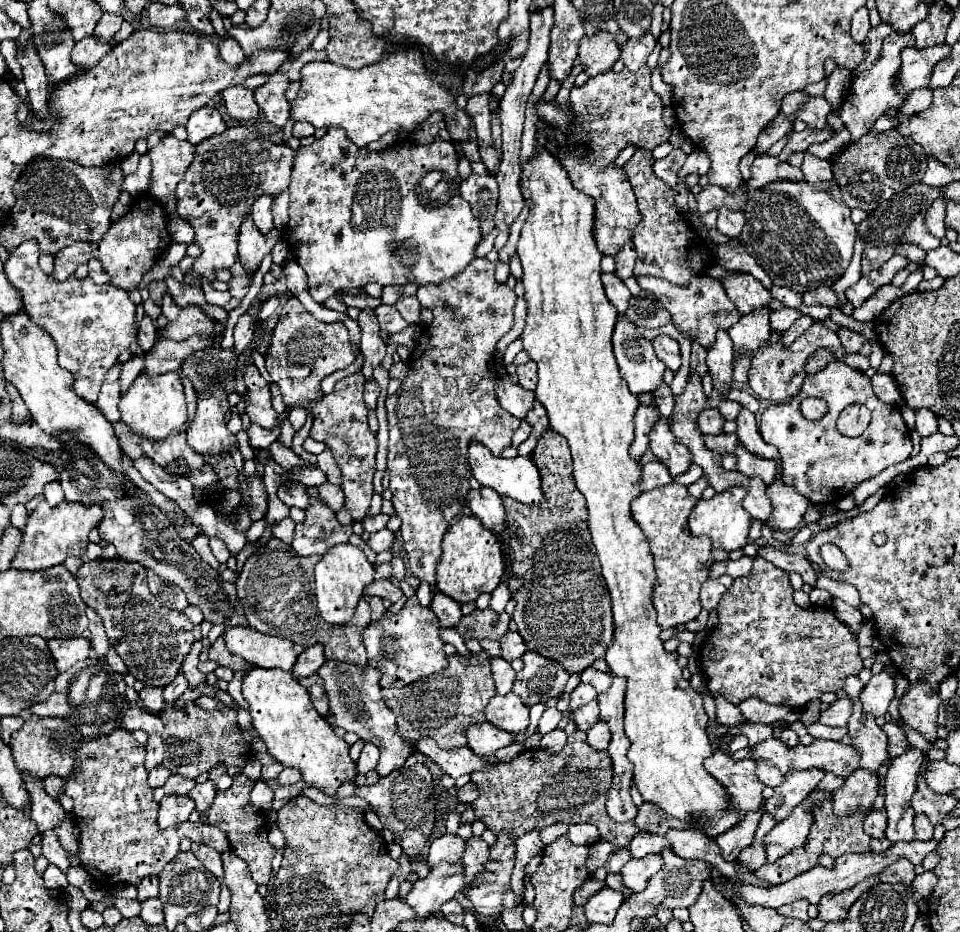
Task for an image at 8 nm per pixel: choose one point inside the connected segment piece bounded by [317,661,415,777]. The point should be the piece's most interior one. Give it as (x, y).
(354, 694)

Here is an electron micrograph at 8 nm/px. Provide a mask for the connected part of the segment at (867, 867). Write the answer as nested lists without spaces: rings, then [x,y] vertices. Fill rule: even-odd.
[[[929,839],[929,841],[911,841],[911,843],[893,843],[891,849],[887,849],[885,853],[851,853],[851,855],[841,855],[835,859],[833,867],[827,869],[827,867],[821,867],[817,865],[815,869],[807,871],[807,873],[801,873],[797,877],[793,877],[791,881],[787,883],[781,883],[781,885],[773,885],[769,889],[761,889],[761,887],[755,887],[755,885],[747,885],[747,883],[733,883],[735,891],[741,891],[741,897],[751,903],[751,905],[763,905],[763,907],[781,907],[781,905],[787,905],[791,901],[797,901],[797,899],[807,899],[809,903],[817,905],[821,901],[823,895],[835,895],[835,893],[841,893],[845,889],[851,889],[853,885],[857,885],[859,881],[863,881],[865,877],[869,875],[877,875],[881,873],[883,869],[887,869],[889,865],[893,865],[897,859],[905,857],[909,859],[913,865],[919,865],[923,863],[923,859],[935,851],[939,847],[939,841],[937,839]]]

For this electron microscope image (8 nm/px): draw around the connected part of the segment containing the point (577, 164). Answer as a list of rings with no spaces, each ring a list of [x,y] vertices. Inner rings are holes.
[[[643,65],[635,73],[629,69],[623,69],[621,73],[609,71],[601,73],[601,77],[591,77],[581,87],[573,87],[571,115],[573,125],[565,133],[567,147],[559,147],[559,163],[567,169],[573,185],[595,201],[593,237],[599,251],[603,255],[617,255],[617,251],[631,239],[641,215],[627,173],[613,161],[627,145],[639,145],[651,151],[661,143],[669,143],[671,135],[671,129],[663,123],[663,103],[651,89],[651,69]],[[577,149],[587,151],[589,159],[579,159],[575,155]]]

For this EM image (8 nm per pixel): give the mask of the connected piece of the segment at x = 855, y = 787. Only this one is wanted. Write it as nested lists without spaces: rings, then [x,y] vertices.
[[[857,769],[849,775],[833,793],[833,807],[837,815],[851,815],[855,809],[863,807],[865,811],[873,809],[875,797],[879,795],[879,777],[873,771]]]

